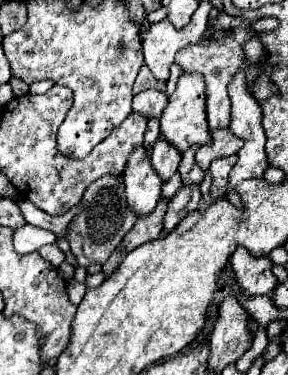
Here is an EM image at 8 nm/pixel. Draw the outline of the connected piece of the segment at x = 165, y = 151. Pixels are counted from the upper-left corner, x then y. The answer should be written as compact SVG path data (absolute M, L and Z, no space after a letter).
M159 138L159 140L153 144L151 162L153 162L153 168L155 168L155 172L161 176L163 182L167 182L167 180L177 172L179 160L181 160L181 154L175 152L175 148L171 148L171 144L167 144L165 140Z

